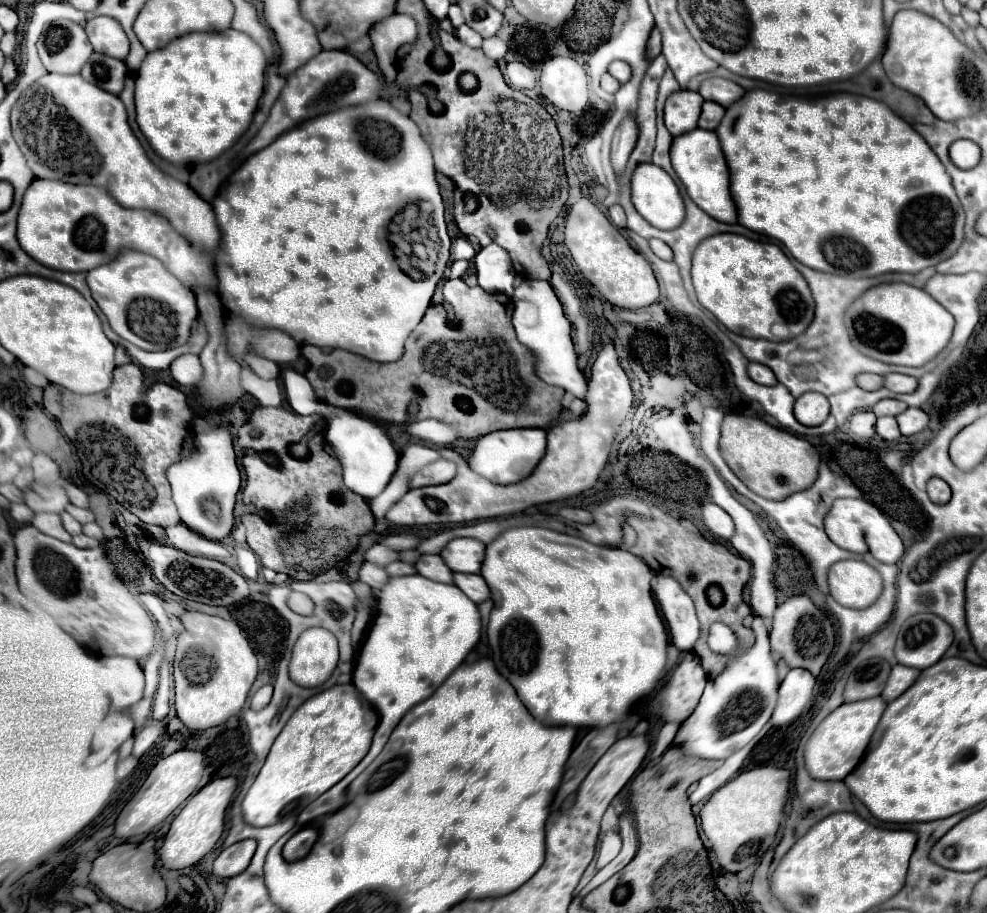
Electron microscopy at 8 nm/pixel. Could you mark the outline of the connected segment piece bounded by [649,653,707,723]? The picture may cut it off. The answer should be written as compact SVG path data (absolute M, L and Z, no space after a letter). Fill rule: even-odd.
M685 653L669 681L651 701L649 715L657 715L665 723L683 723L697 707L705 683L707 675L701 669L701 659L695 653Z

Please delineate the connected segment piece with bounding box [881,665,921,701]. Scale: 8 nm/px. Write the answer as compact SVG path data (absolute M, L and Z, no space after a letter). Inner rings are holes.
M893 665L881 697L883 697L885 701L893 701L895 697L899 697L899 695L919 677L919 673L921 673L921 671L911 669L911 667L905 667L905 665Z

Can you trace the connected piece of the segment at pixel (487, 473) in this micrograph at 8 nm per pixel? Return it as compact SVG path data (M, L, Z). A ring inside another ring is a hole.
M507 429L507 431L493 431L489 435L483 435L477 439L477 445L467 459L469 469L479 473L481 477L489 479L491 483L515 483L527 477L531 469L539 463L539 457L543 457L547 445L547 435L543 429Z

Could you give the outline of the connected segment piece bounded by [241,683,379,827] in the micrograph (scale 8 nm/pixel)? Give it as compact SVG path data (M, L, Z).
M351 683L333 685L309 697L291 715L249 787L241 803L245 823L253 827L273 825L289 815L289 807L291 815L297 815L309 805L311 795L317 797L339 783L365 757L377 721L377 713Z

